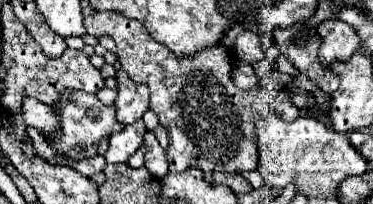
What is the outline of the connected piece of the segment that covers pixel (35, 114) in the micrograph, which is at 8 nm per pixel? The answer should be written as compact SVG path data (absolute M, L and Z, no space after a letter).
M23 97L21 117L25 119L27 127L35 127L43 135L57 131L57 125L59 125L59 117L55 117L55 111L33 97Z

